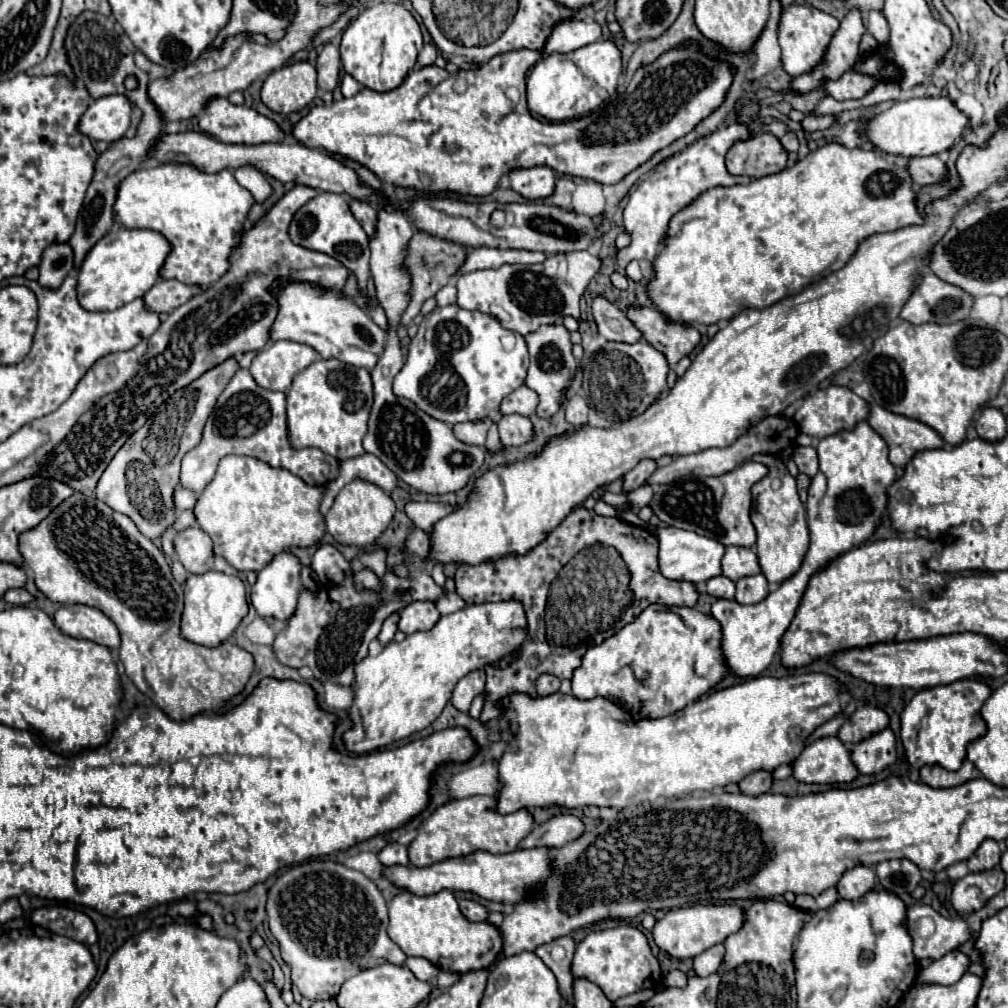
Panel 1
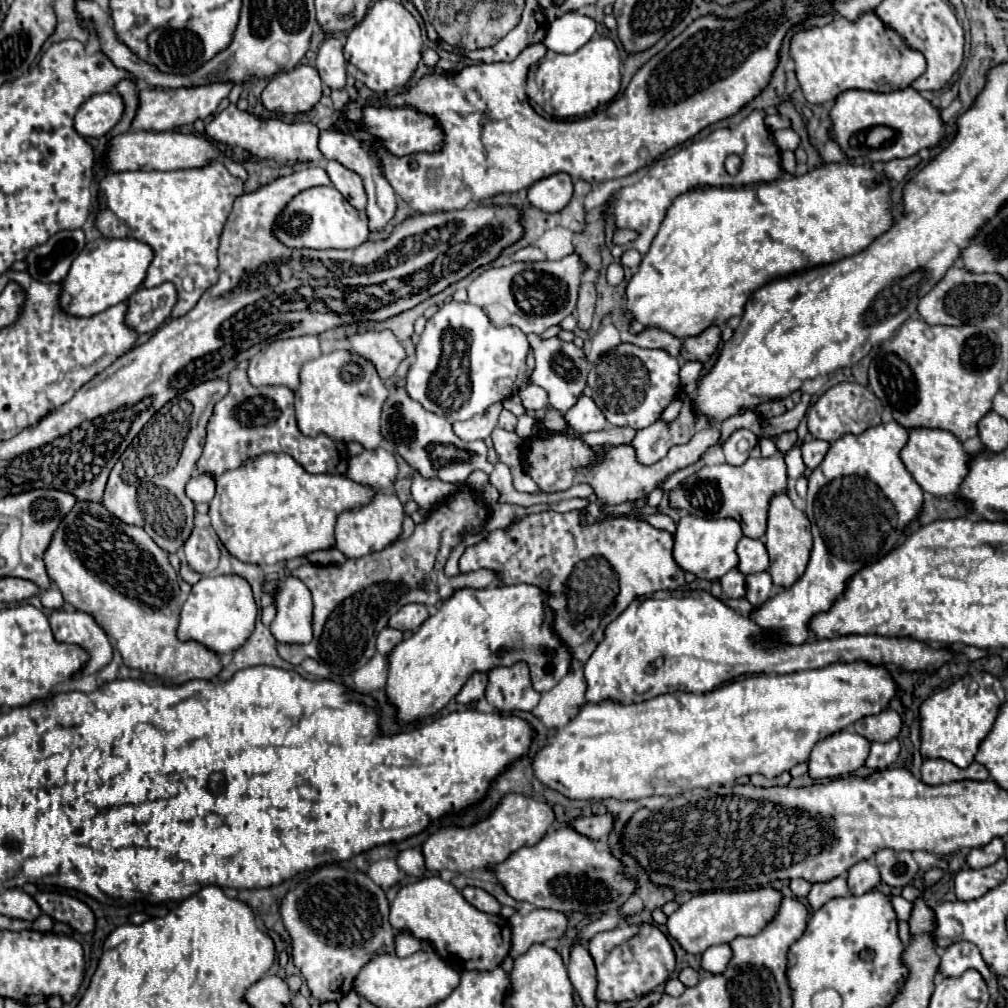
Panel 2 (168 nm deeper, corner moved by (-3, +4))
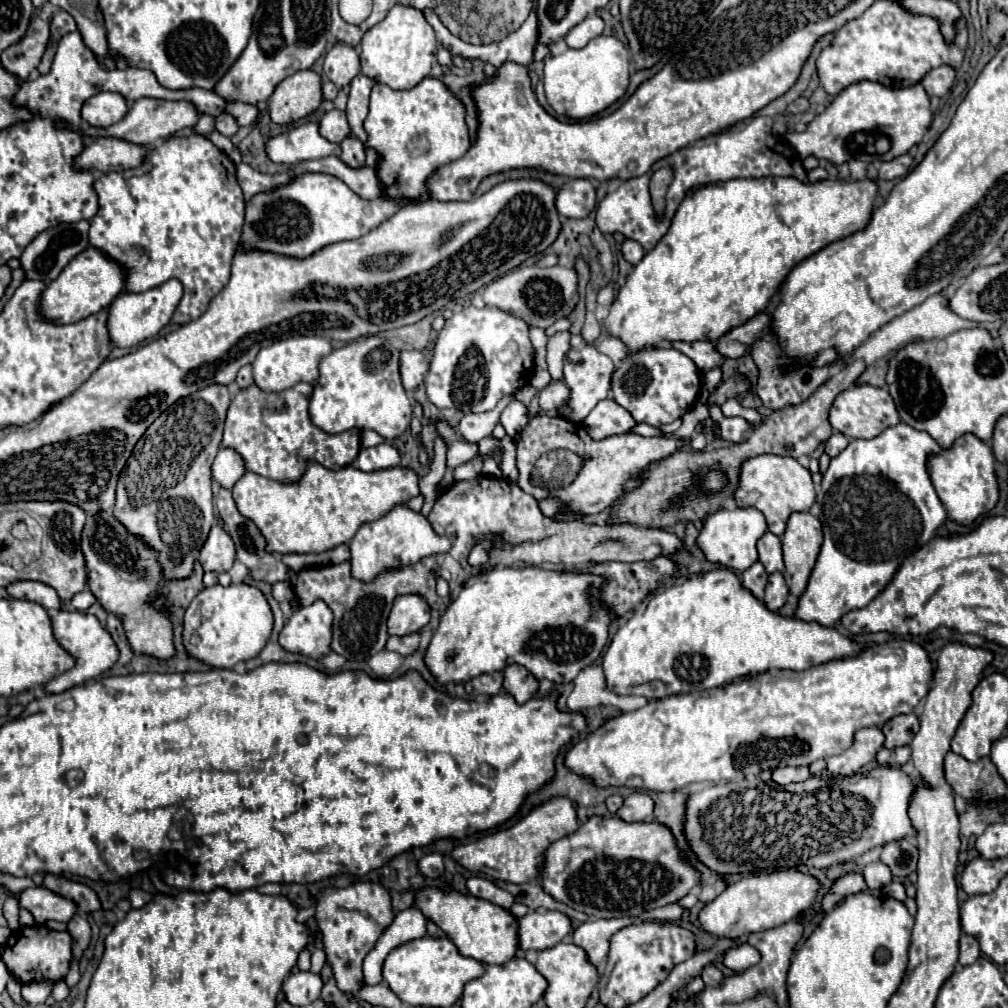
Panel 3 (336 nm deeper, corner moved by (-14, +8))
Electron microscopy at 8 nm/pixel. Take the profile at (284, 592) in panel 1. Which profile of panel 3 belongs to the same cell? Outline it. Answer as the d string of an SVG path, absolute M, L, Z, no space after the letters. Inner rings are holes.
M322 600L302 606L280 632L280 644L288 652L320 660L332 652L332 620L332 610Z

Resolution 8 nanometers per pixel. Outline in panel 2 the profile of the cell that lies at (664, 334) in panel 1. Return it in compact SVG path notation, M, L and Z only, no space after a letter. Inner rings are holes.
M711 326L707 330L703 330L697 336L685 338L683 346L681 346L681 356L687 360L699 360L705 362L709 360L709 356L715 352L717 344L721 340L721 330L719 326Z

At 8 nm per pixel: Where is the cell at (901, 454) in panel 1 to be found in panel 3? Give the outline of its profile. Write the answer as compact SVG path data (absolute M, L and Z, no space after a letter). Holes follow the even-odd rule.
M964 434L954 442L950 450L942 450L938 456L932 456L928 464L938 498L942 500L948 516L954 522L962 526L970 526L996 506L1000 498L1000 490L994 470L994 454L990 446L980 438L972 434Z

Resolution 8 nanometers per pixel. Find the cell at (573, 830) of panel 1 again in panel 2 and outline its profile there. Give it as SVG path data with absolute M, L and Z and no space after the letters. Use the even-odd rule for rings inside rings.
M603 814L603 816L575 816L567 822L567 826L571 826L573 830L577 830L579 834L585 834L587 838L601 838L607 836L611 826L613 826L613 816L611 814Z

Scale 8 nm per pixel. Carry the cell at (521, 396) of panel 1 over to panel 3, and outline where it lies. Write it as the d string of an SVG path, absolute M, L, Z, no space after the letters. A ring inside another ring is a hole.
M550 382L544 390L540 390L540 408L546 412L560 410L568 400L570 400L570 390L564 382Z

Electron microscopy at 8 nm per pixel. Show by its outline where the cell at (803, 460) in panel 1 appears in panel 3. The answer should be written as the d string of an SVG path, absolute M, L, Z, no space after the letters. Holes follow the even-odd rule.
M834 432L834 434L828 438L828 442L826 442L826 454L828 454L830 458L838 456L838 454L848 446L848 442L850 442L850 440L848 440L844 434Z

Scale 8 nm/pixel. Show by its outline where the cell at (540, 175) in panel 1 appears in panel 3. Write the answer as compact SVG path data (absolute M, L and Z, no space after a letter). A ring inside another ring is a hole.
M586 178L570 180L558 190L556 206L564 218L586 218L596 210L596 188Z

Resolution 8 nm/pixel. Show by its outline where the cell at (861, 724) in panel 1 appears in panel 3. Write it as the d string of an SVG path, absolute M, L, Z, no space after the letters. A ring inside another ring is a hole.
M900 714L882 726L882 732L886 736L884 746L890 750L896 746L908 746L912 736L916 734L916 730L918 730L918 716L916 714Z

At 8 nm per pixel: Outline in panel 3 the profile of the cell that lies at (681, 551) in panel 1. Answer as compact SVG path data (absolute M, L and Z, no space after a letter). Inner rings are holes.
M756 508L720 510L720 512L708 516L708 520L704 522L704 528L698 536L698 544L710 562L720 562L722 566L744 572L748 566L752 566L758 560L756 542L762 538L762 534L766 530L768 530L768 526L766 526L764 514Z

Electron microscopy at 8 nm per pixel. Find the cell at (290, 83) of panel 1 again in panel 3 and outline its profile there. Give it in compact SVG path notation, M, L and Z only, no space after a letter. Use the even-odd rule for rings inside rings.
M300 70L276 86L268 110L274 124L290 124L312 114L320 102L320 76L312 70Z

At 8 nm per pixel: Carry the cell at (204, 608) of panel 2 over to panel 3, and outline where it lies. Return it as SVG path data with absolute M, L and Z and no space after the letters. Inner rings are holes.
M248 584L204 588L188 606L182 642L186 652L210 668L232 668L260 654L272 632L272 610L264 594Z

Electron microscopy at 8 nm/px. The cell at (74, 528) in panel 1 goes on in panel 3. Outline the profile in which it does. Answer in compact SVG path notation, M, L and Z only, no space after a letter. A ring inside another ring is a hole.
M100 512L86 520L82 532L82 552L86 556L88 588L108 612L122 614L124 630L134 652L150 654L156 658L174 656L172 622L170 614L162 608L164 602L156 600L150 606L146 604L146 598L158 592L162 586L156 552L148 548L140 538L136 540L134 536L130 536L110 512Z

